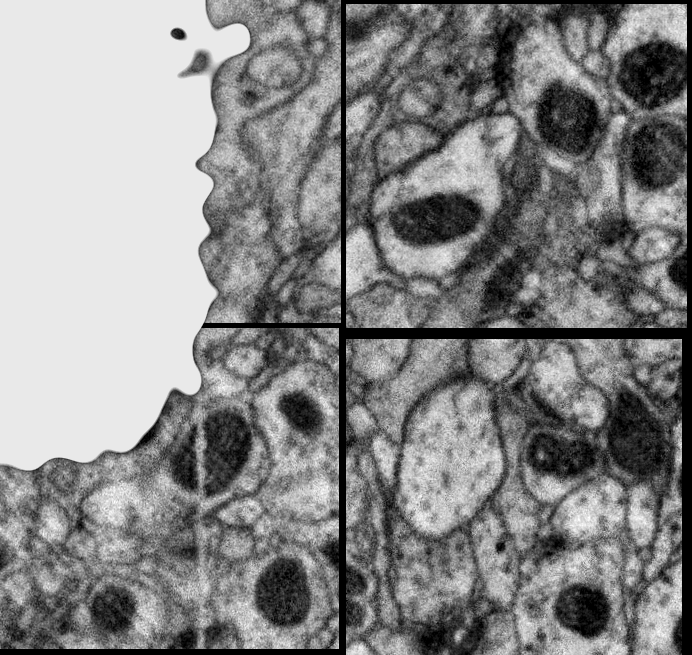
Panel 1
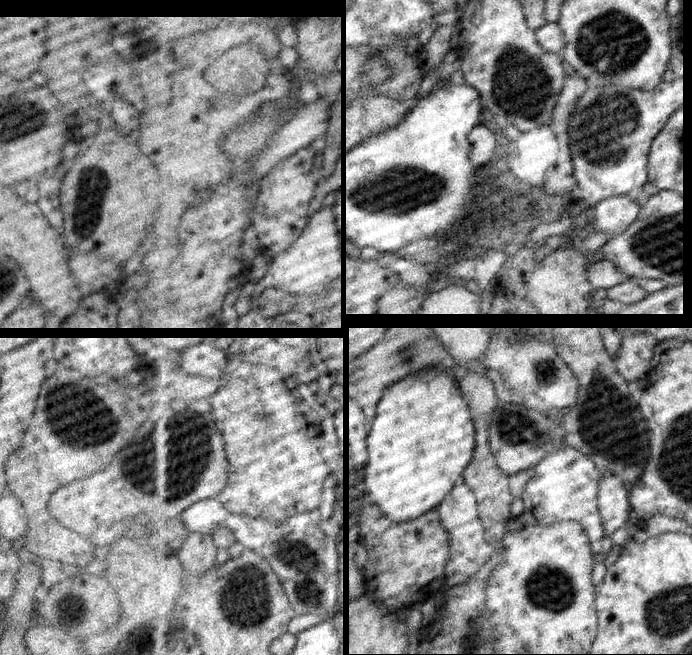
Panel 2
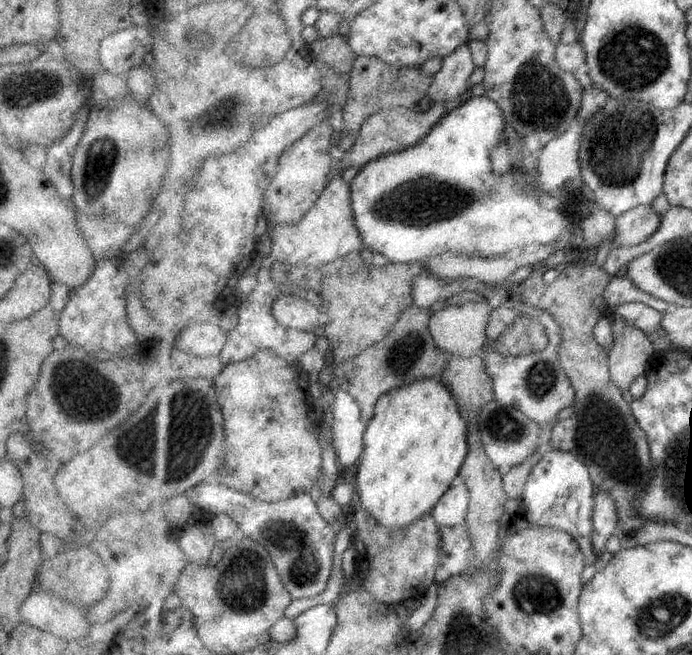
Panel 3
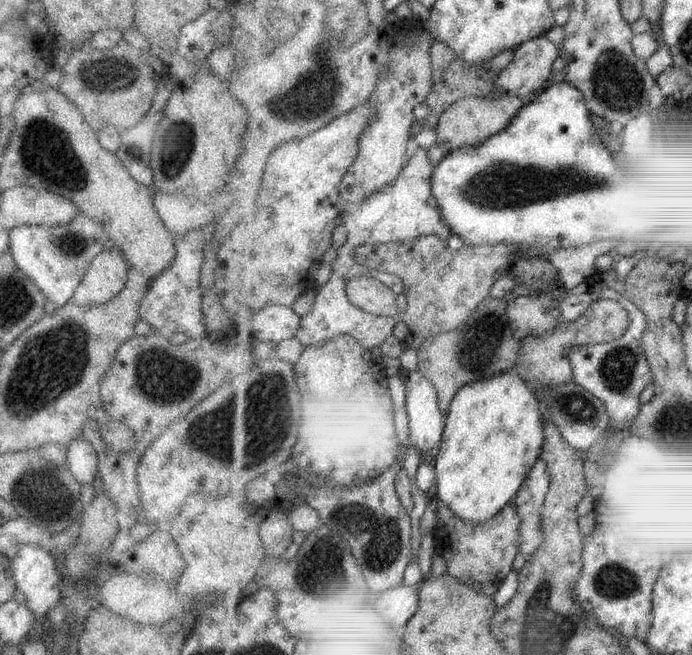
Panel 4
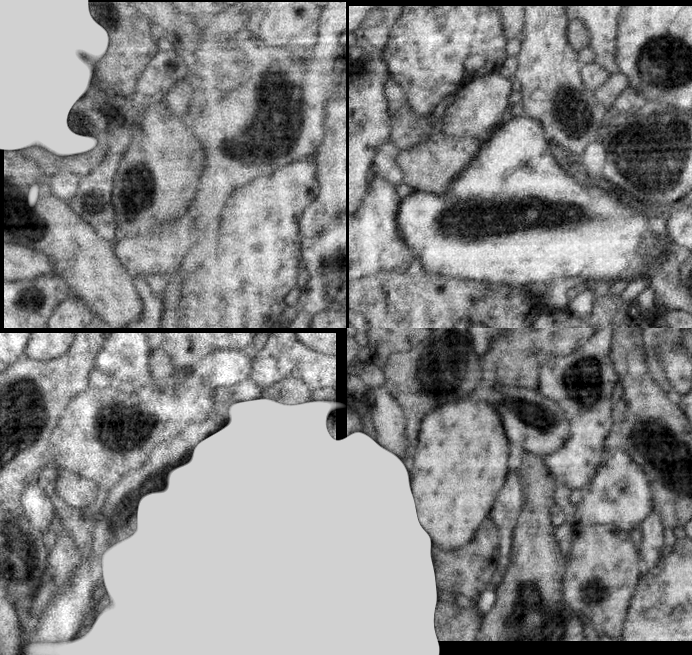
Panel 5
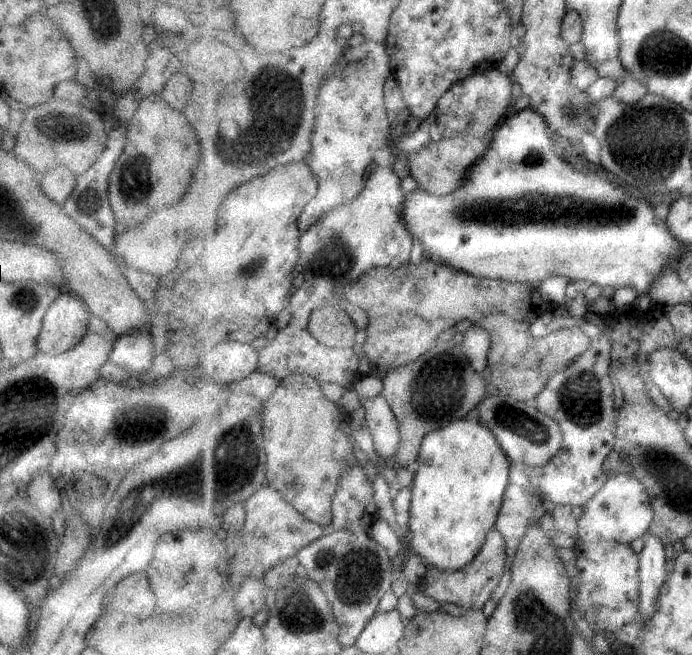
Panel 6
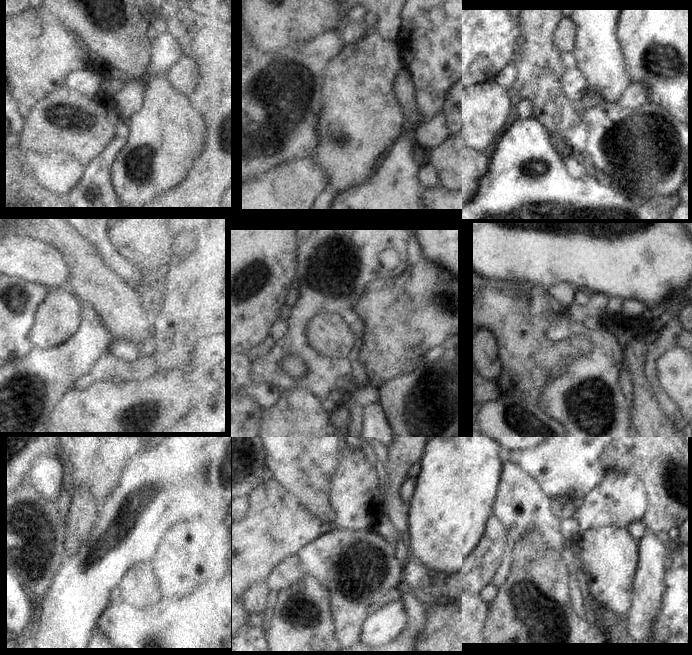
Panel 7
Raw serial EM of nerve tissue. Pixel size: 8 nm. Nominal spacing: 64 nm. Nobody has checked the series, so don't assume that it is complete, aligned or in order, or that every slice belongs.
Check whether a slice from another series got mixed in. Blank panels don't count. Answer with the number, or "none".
none

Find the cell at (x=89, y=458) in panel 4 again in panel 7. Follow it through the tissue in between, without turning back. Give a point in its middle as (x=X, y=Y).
(x=46, y=472)

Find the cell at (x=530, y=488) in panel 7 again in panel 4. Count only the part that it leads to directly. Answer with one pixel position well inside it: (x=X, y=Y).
(x=530, y=501)

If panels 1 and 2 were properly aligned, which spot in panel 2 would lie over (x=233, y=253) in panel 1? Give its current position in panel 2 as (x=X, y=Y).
(x=193, y=259)

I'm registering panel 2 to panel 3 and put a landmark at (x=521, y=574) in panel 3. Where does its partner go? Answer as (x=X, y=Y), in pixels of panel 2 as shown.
(x=531, y=571)

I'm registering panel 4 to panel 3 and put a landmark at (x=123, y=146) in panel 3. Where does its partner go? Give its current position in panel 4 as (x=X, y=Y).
(x=201, y=131)

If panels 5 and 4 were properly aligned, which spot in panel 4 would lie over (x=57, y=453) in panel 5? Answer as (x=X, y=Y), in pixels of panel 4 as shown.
(x=101, y=399)

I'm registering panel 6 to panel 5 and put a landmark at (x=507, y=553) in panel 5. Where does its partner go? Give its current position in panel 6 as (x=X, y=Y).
(x=506, y=567)

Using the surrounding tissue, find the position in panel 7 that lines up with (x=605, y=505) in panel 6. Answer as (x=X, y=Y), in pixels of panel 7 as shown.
(x=601, y=492)

